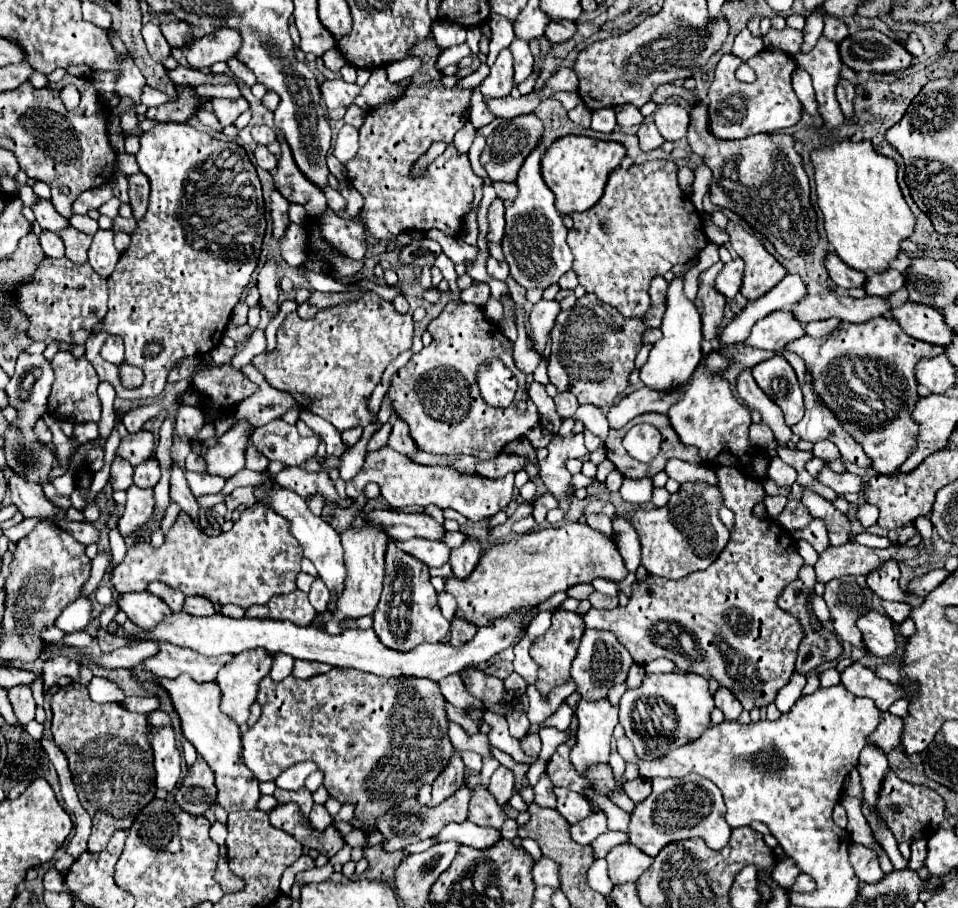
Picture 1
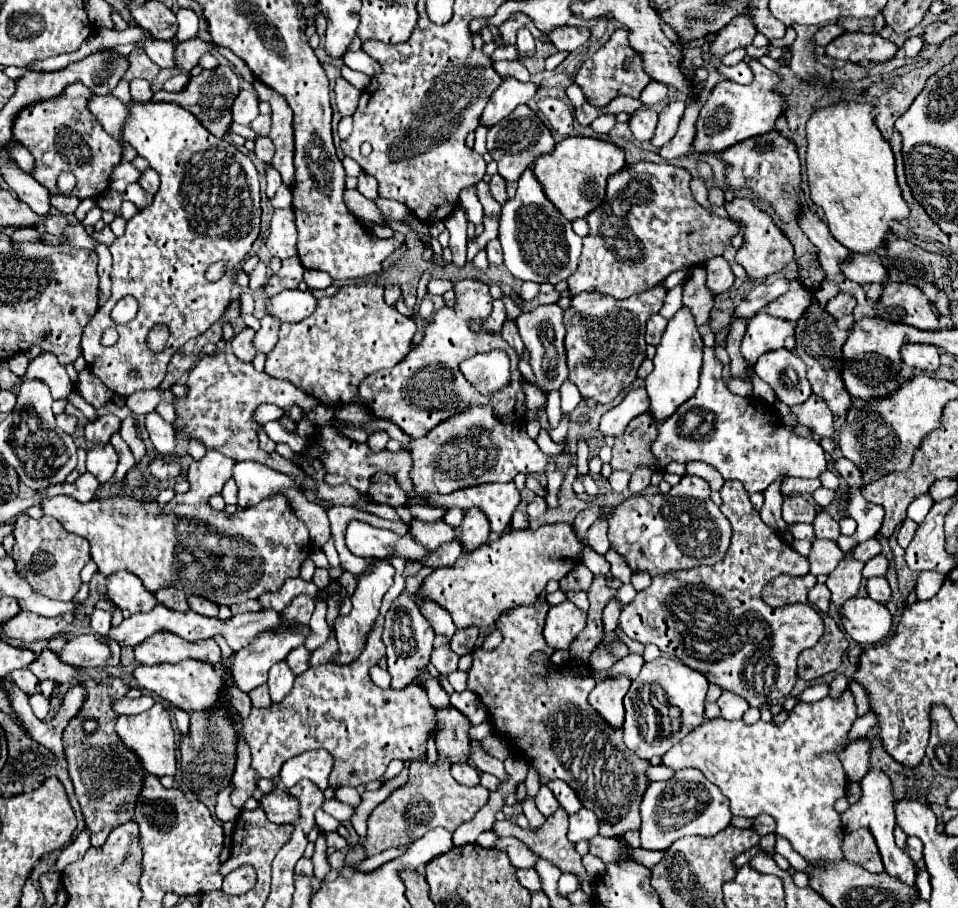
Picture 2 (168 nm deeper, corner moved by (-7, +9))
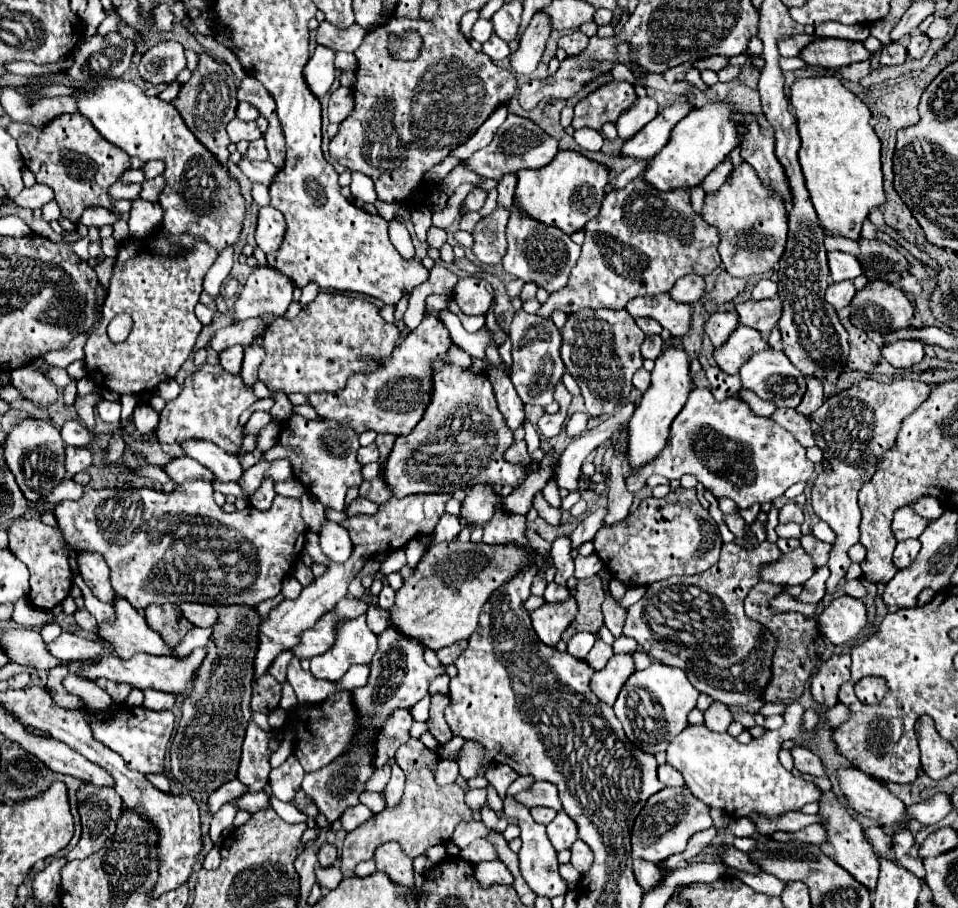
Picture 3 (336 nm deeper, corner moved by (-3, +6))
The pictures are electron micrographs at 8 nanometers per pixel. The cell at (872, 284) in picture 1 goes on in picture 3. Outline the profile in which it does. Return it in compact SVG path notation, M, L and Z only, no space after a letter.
M829 252L827 258L829 258L829 270L831 270L833 282L855 280L857 276L863 274L863 268L861 268L859 260L853 254L847 254L847 252Z

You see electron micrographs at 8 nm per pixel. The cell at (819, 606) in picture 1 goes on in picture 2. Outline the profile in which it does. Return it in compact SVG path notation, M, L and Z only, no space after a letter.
M815 585L813 589L809 589L809 595L807 595L809 603L815 605L821 613L827 613L829 609L829 601L831 601L831 595L829 595L829 589L825 585Z

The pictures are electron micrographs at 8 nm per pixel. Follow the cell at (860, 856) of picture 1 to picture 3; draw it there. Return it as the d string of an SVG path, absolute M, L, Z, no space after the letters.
M833 790L825 792L825 798L821 798L821 810L819 816L823 816L827 820L827 834L829 834L829 842L833 846L833 860L839 862L839 866L843 866L857 882L863 882L871 892L875 890L877 884L877 876L879 876L879 862L877 862L877 854L873 850L873 846L869 844L861 824L849 814L847 806L837 798L837 794Z

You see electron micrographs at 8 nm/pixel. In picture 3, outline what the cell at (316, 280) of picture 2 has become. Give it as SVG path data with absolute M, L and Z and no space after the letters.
M309 282L307 286L303 286L303 294L301 294L301 300L299 300L299 304L301 306L307 306L309 302L313 302L315 300L315 296L319 294L319 286L315 284L315 282Z

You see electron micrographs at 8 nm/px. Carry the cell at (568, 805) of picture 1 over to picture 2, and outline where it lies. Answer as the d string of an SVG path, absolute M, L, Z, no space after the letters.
M553 779L553 781L547 781L545 783L551 793L555 795L555 799L561 803L561 807L567 811L567 813L575 813L581 809L581 801L577 799L575 791L565 783L565 781L559 781L559 779Z

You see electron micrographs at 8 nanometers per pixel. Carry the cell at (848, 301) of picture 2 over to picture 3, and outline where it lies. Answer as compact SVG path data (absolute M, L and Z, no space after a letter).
M837 282L837 284L831 284L827 288L827 294L825 294L825 300L835 308L835 310L841 310L845 306L851 304L855 296L855 286L853 282Z

